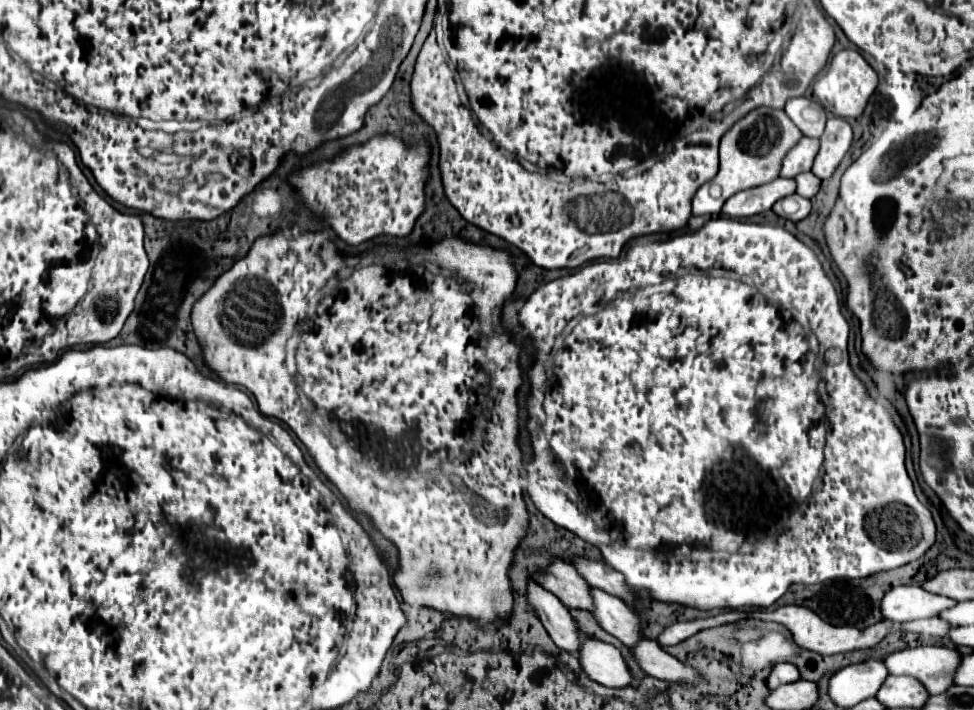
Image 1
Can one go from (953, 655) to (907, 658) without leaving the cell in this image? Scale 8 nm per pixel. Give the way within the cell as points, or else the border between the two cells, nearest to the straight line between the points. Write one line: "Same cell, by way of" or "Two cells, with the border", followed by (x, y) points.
Same cell, by way of (930, 661)

